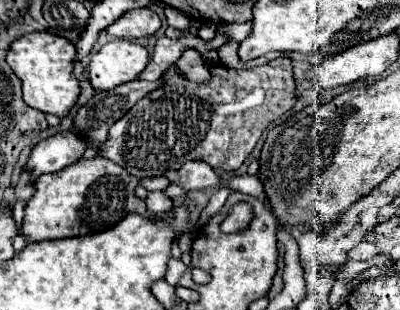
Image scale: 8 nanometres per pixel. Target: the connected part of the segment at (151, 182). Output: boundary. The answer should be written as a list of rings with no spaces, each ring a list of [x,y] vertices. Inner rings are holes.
[[[154,176],[154,178],[142,178],[140,184],[142,184],[146,190],[164,190],[170,182],[168,182],[164,176]]]

